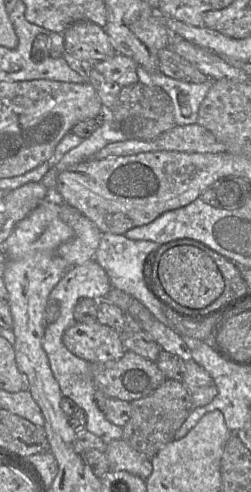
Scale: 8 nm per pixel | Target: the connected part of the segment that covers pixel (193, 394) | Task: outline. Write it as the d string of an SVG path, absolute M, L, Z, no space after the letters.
M192 359L185 362L182 383L189 393L194 408L209 404L218 393L211 375Z

